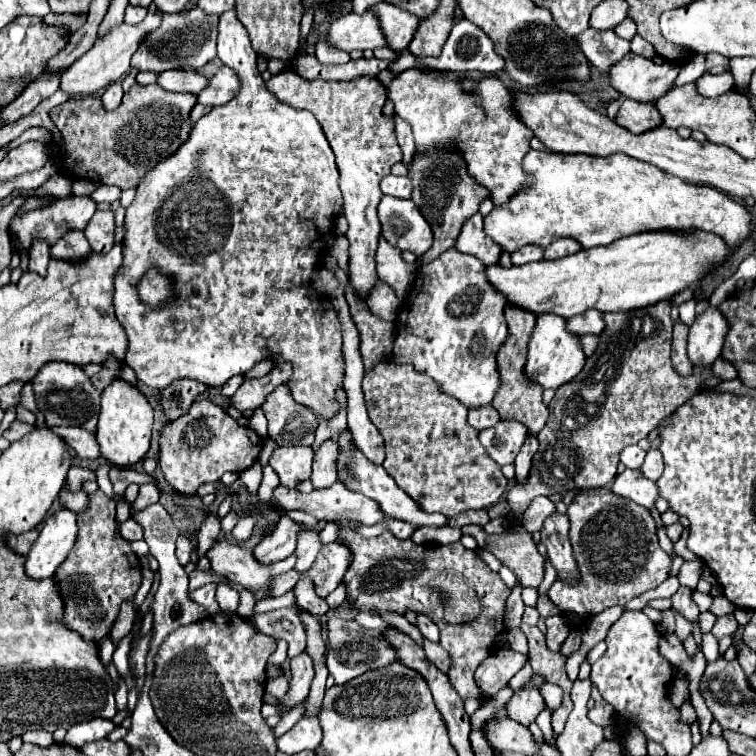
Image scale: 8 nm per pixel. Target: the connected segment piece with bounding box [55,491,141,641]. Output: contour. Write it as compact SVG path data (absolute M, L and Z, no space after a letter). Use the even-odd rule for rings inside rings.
M103 491L91 495L91 505L85 513L79 513L77 523L77 545L55 573L61 595L65 597L63 621L85 639L101 641L101 633L111 631L121 601L137 593L141 585L141 563L129 543L115 533L115 501Z

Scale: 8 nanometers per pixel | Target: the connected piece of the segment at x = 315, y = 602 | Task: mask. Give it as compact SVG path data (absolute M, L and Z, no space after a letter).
M303 577L297 585L295 585L295 595L297 595L297 605L301 605L305 611L309 613L317 613L317 615L325 615L331 607L325 603L325 599L321 599L315 589L313 583Z

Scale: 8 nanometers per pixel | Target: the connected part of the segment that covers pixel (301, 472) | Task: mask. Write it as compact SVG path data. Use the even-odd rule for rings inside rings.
M277 447L269 459L269 465L277 471L283 487L297 491L297 485L311 475L311 461L311 447Z

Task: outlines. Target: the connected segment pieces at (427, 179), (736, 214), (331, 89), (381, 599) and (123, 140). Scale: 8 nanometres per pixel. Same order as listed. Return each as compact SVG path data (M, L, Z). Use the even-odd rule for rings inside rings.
M433 149L433 153L427 153L425 157L415 153L413 165L409 167L409 177L413 181L413 201L435 233L433 247L419 261L419 267L423 267L453 247L453 241L461 233L461 221L479 211L479 203L489 197L489 191L477 185L465 173L465 163L461 161L459 153L453 153L451 149Z
M529 151L523 157L523 173L535 179L535 185L523 187L519 193L511 195L507 203L495 205L493 211L485 217L485 235L501 245L507 253L521 249L523 245L549 247L561 237L577 239L585 249L597 245L609 245L625 235L655 231L655 229L703 229L717 233L731 247L739 247L743 239L751 235L749 211L727 197L723 191L713 187L701 187L685 183L669 173L661 173L655 165L637 161L629 155L617 153L613 157L595 157L595 155L563 155L553 151Z
M293 69L273 75L265 85L281 103L311 111L329 139L341 175L341 191L345 197L343 215L349 223L345 235L349 241L349 283L357 293L357 299L367 301L379 279L375 271L375 251L381 235L377 207L383 197L379 183L389 175L389 169L401 161L395 117L387 117L383 113L387 89L375 77L359 77L351 81L307 81Z
M343 531L337 541L347 545L353 553L353 563L349 565L343 581L355 607L361 611L375 609L397 613L411 609L431 617L431 621L441 629L441 647L451 657L451 667L447 673L451 685L461 699L475 697L481 699L481 705L487 705L491 697L477 687L473 675L475 669L495 651L497 637L505 633L503 599L509 595L509 589L501 581L499 573L491 571L477 551L465 549L461 543L431 547L415 545L411 539L397 539L391 533L363 539L353 531Z
M133 85L125 95L121 105L115 111L105 111L101 107L101 97L99 95L89 95L83 99L69 99L63 105L57 105L51 109L51 119L59 127L63 135L63 151L55 149L55 157L61 167L61 175L69 179L93 179L103 185L117 185L121 189L135 187L141 177L157 165L157 161L169 157L169 153L175 153L179 145L189 137L189 111L197 103L197 97L187 95L187 93L169 93L161 89L159 85Z

